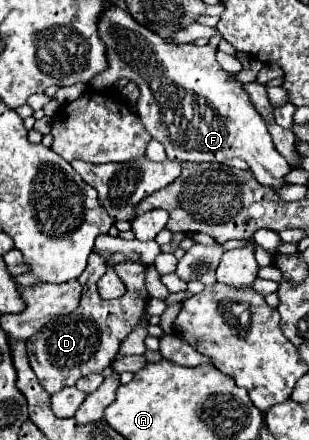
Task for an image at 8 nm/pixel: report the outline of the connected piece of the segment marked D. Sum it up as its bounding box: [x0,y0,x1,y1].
[26,253,148,419]

